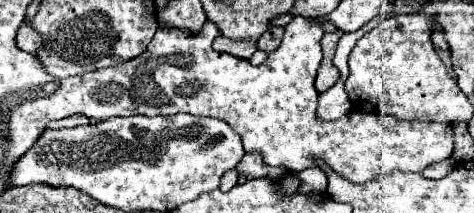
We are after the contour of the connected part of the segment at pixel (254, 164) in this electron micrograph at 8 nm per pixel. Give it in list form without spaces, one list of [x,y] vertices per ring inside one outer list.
[[[257,152],[253,154],[245,154],[243,160],[239,162],[237,166],[237,172],[239,172],[239,182],[249,182],[249,180],[255,180],[255,178],[261,178],[261,176],[269,176],[271,180],[279,180],[283,176],[289,174],[287,168],[271,168],[271,166],[261,166],[261,156]]]

